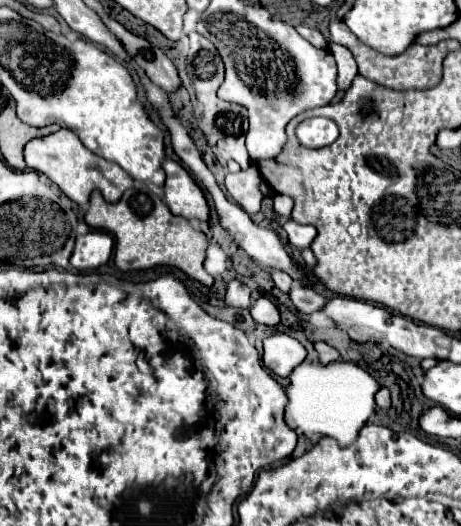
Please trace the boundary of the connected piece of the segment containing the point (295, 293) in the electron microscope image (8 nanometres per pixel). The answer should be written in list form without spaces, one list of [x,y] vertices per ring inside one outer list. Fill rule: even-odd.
[[[299,283],[293,285],[291,293],[289,293],[293,305],[297,307],[297,311],[301,311],[303,315],[311,315],[315,311],[321,311],[323,305],[327,305],[327,297],[315,293],[313,289],[307,289],[307,287],[301,287]]]

